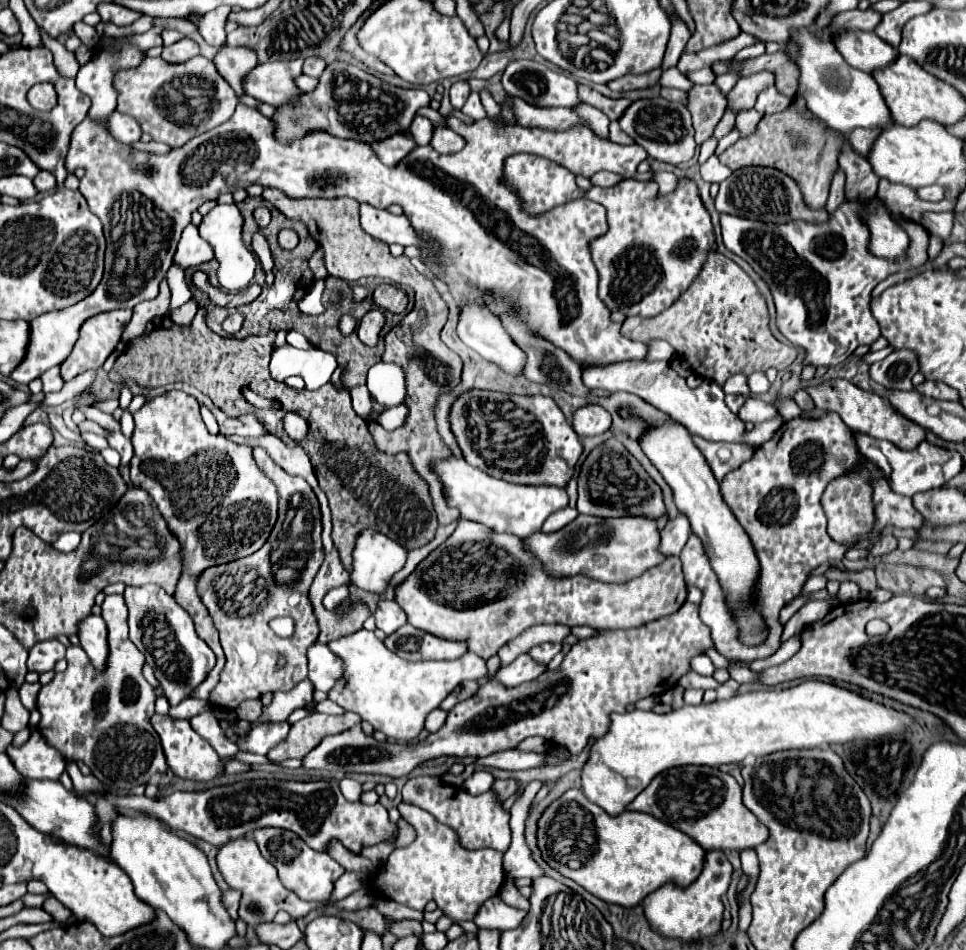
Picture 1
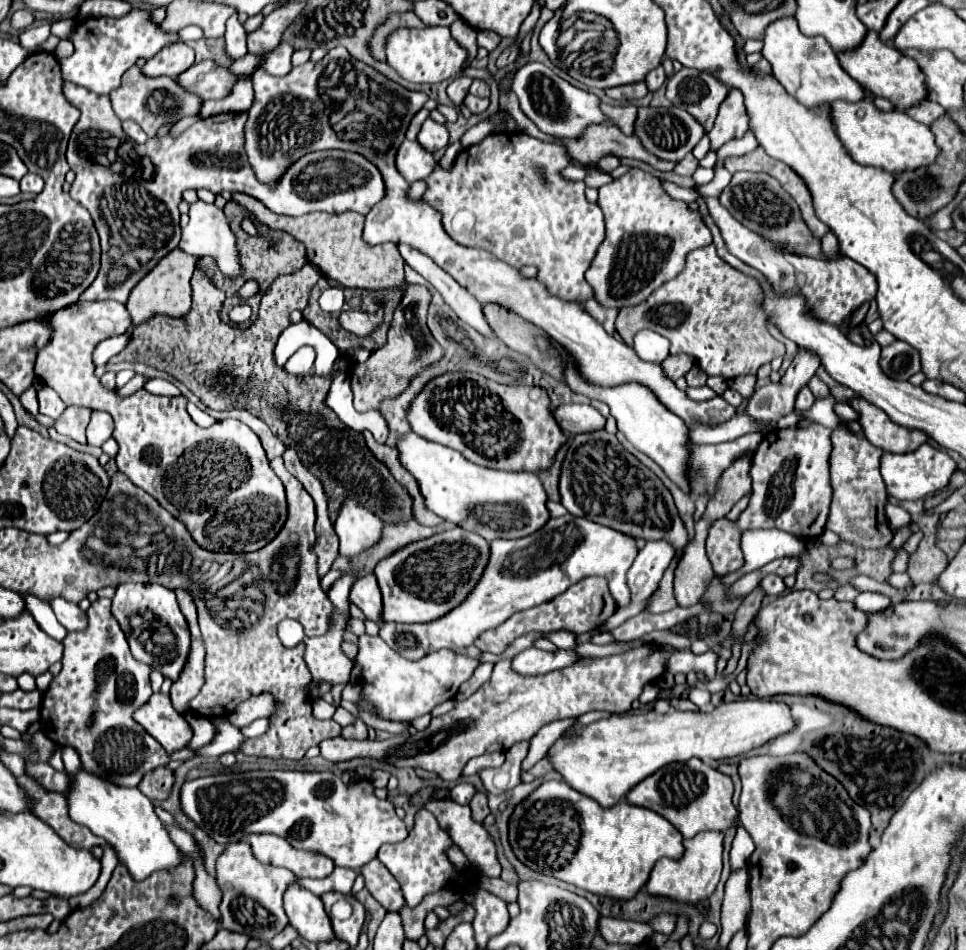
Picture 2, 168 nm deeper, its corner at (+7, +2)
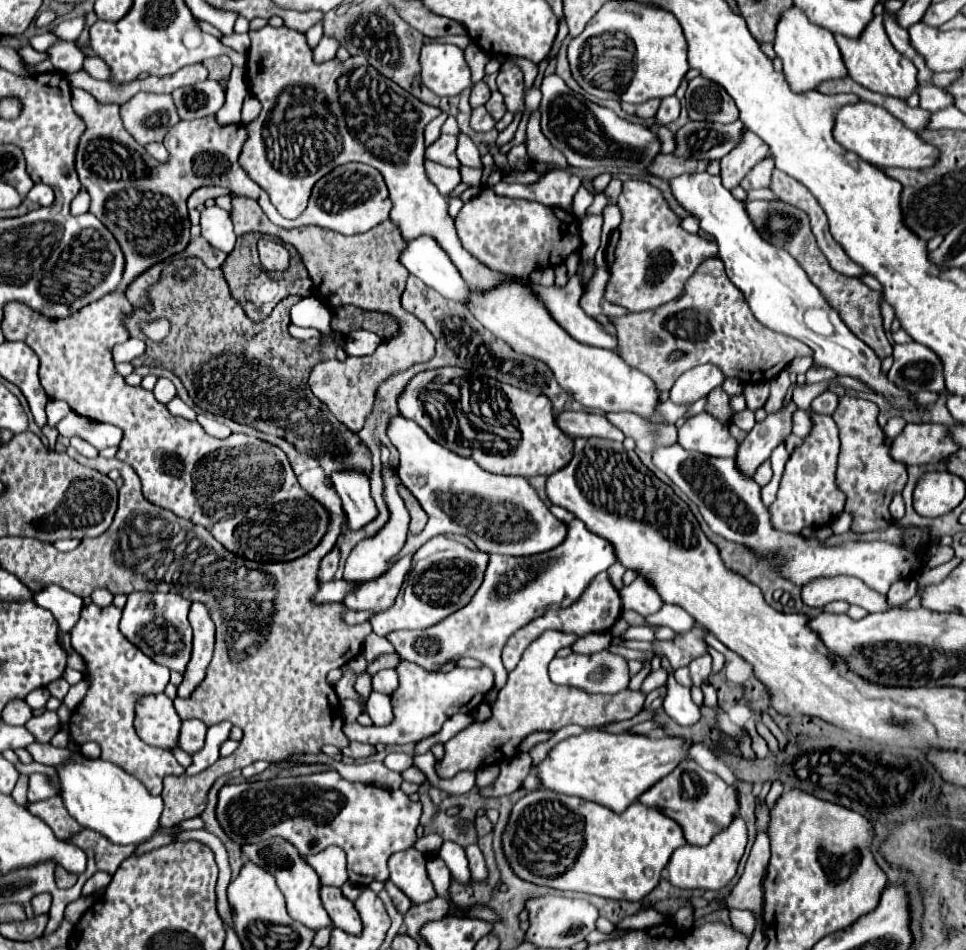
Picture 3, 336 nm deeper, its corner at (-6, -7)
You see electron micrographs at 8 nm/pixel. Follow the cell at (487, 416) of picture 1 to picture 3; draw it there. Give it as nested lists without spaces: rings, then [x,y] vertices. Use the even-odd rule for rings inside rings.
[[[461,367],[419,373],[399,397],[399,411],[425,429],[433,441],[457,455],[471,457],[489,473],[521,477],[551,475],[563,469],[573,457],[573,439],[557,427],[553,405],[545,395],[529,395]]]

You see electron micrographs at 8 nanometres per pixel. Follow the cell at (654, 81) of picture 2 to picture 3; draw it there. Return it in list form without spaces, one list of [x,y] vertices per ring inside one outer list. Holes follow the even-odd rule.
[[[675,95],[661,99],[659,111],[657,111],[657,123],[667,125],[679,117],[679,99]]]

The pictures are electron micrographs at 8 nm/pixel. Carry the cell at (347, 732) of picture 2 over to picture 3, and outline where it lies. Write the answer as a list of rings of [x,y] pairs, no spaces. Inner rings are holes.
[[[351,743],[347,749],[343,749],[343,755],[353,757],[353,759],[367,759],[375,753],[377,753],[377,749],[373,745],[363,745],[363,743]]]

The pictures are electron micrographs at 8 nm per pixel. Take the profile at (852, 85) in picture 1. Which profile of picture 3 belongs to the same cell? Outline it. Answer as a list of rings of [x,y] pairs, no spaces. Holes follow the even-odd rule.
[[[793,7],[781,15],[773,45],[775,45],[777,57],[783,61],[783,75],[787,79],[789,87],[799,95],[817,89],[821,83],[841,81],[847,77],[847,69],[841,61],[835,37],[829,31],[813,25],[807,19],[807,15],[797,7]]]

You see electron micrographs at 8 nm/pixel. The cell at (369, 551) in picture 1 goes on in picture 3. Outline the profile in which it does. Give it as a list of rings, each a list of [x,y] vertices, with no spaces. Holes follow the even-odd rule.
[[[339,471],[333,473],[335,491],[343,503],[343,511],[349,519],[349,529],[359,531],[367,523],[371,523],[379,511],[369,493],[369,479],[361,471]]]

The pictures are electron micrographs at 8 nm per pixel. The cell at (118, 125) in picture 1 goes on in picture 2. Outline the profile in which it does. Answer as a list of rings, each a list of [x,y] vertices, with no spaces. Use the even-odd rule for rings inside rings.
[[[128,120],[128,122],[122,122],[122,126],[124,126],[124,132],[134,140],[134,142],[138,142],[138,144],[144,144],[146,140],[148,140],[148,136],[144,134],[144,130],[136,124],[136,122],[132,122],[132,120]]]

